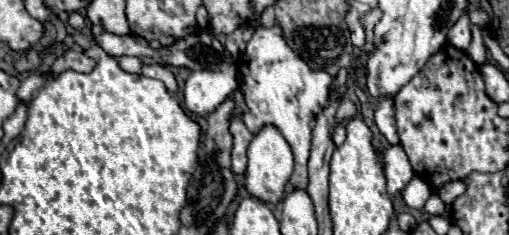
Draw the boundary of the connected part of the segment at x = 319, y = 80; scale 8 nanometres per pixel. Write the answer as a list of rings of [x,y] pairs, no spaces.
[[[258,27],[254,37],[248,41],[242,63],[242,95],[248,105],[244,123],[252,133],[258,133],[264,125],[274,125],[288,141],[294,153],[294,173],[290,183],[296,189],[308,185],[308,157],[310,157],[310,133],[316,115],[328,105],[332,77],[324,71],[312,71],[282,39],[280,27],[262,29]]]

